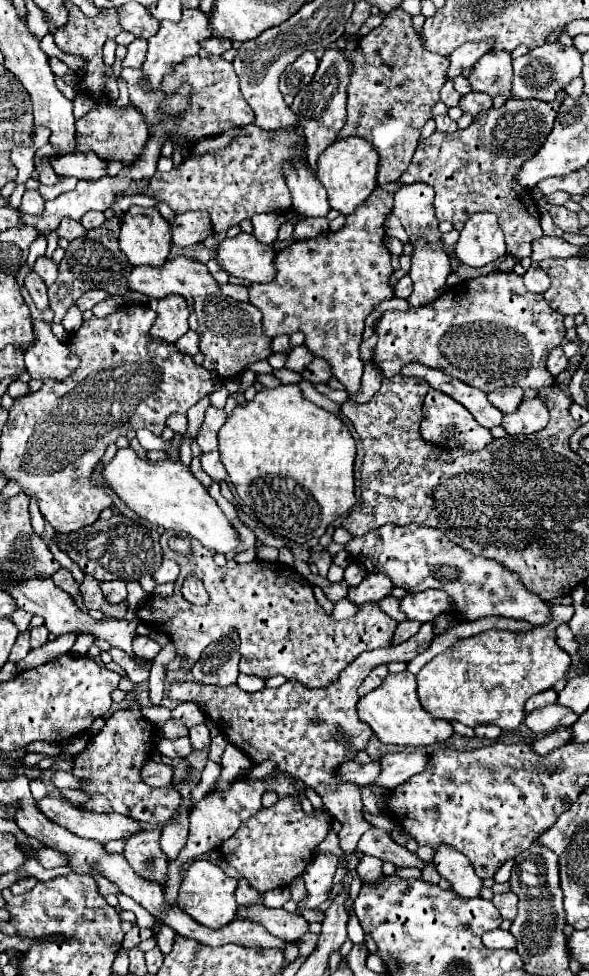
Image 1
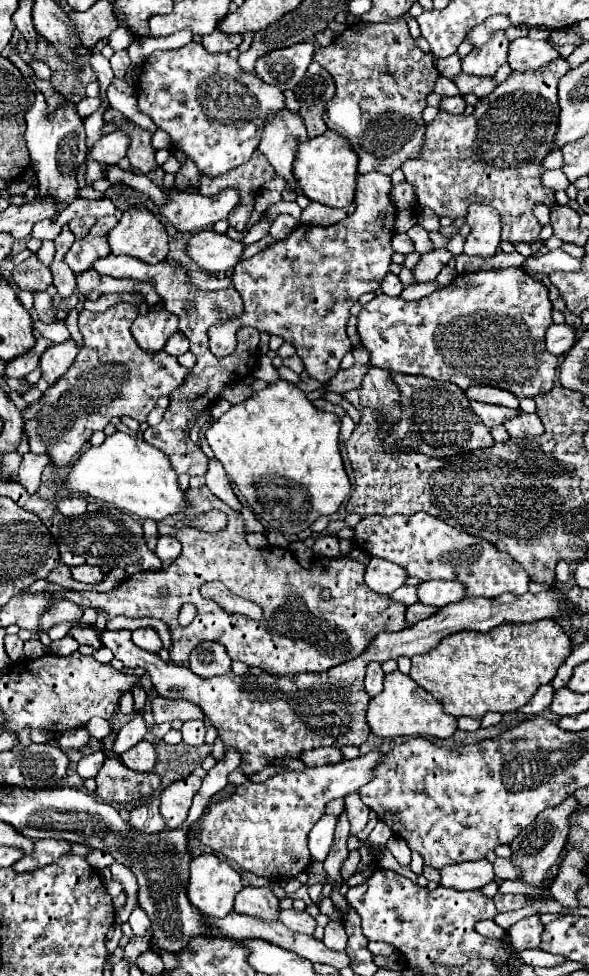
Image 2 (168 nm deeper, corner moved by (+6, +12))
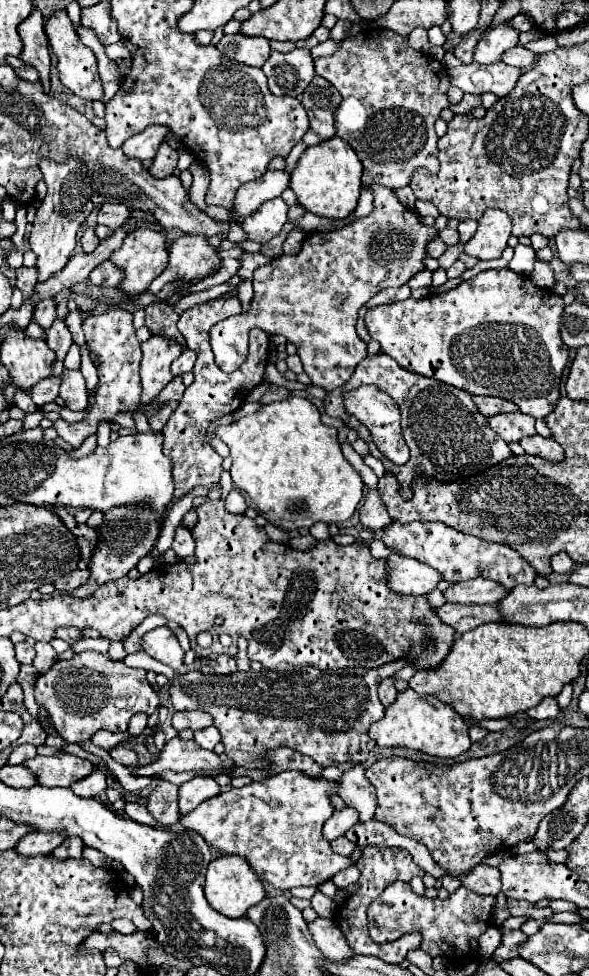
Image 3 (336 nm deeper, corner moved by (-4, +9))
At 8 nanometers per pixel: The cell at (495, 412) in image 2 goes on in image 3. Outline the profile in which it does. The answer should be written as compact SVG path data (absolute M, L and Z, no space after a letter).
M515 412L515 414L495 414L489 418L489 426L509 444L521 442L525 436L535 434L535 418Z

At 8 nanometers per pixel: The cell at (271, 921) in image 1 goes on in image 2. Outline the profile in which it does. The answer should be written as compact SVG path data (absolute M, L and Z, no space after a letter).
M281 909L279 911L279 921L283 925L287 925L291 931L307 933L307 935L313 935L315 925L317 925L313 917L309 917L305 911L297 911L297 909Z

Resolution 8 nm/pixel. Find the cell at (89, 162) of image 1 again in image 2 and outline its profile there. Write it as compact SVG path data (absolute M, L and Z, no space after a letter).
M113 131L109 135L103 135L93 147L89 147L87 157L101 165L111 165L125 157L127 147L129 147L129 137L121 131Z

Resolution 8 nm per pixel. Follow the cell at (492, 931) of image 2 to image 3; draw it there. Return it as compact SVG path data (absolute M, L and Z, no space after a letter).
M489 926L479 938L479 958L491 958L499 942L501 942L501 932L495 926Z

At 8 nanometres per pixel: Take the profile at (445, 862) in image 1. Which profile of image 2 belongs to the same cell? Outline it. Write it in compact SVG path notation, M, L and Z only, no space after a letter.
M483 859L477 863L457 863L457 865L445 865L441 873L441 885L451 887L457 891L469 891L469 889L481 889L489 881L495 879L493 865Z

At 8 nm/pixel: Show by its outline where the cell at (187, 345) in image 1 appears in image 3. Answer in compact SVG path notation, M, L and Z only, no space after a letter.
M185 348L181 352L181 356L171 364L171 374L173 376L183 376L185 372L191 372L193 366L195 366L195 352L189 350L189 348Z

